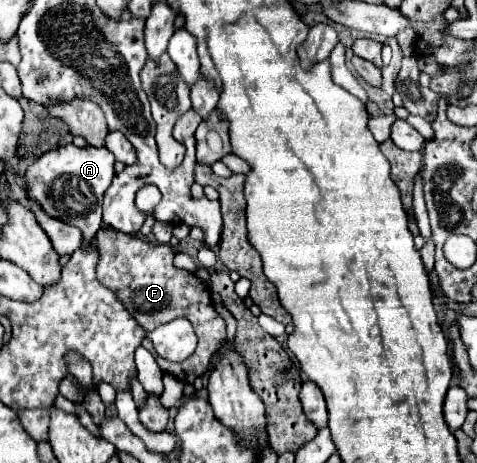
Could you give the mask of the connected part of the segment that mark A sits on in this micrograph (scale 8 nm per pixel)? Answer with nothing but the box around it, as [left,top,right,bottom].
[27,143,115,247]

